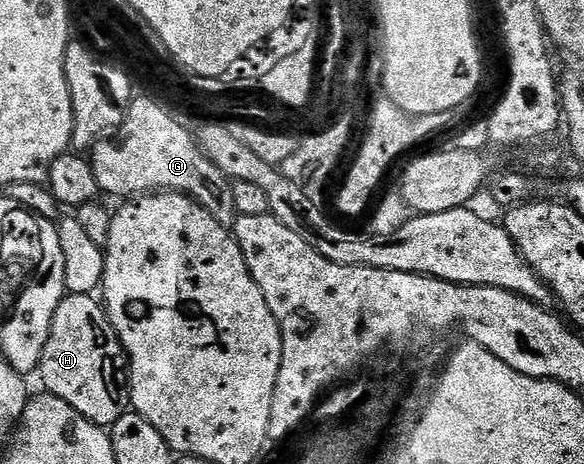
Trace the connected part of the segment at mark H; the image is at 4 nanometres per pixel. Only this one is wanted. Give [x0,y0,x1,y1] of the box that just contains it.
[40,295,130,429]

